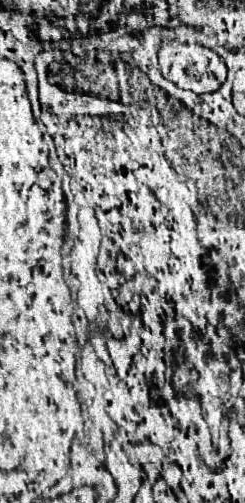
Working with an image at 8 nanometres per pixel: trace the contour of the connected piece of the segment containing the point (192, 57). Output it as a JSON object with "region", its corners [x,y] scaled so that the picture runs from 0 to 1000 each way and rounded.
{"region":[[[673,87],[673,155],[788,183],[853,183],[927,159],[902,111],[820,87]]]}

